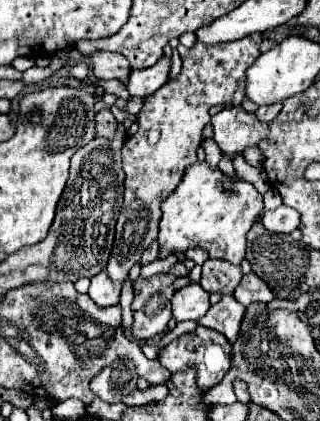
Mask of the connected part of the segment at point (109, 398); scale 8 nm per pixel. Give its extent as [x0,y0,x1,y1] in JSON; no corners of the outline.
[90,360,136,402]

